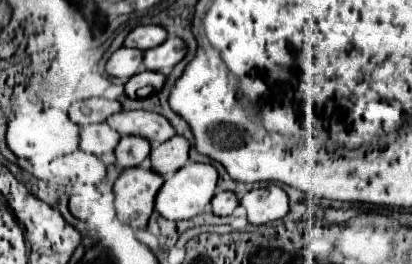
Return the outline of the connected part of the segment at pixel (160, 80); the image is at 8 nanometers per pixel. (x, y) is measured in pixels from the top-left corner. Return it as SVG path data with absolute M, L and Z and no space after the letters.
M146 70L146 72L134 74L134 76L126 82L124 90L126 90L126 96L128 96L128 98L136 98L136 90L138 90L138 88L150 86L150 88L154 88L154 90L160 90L162 84L164 84L164 76L162 76L162 74L156 74L156 72L148 72L148 70Z

